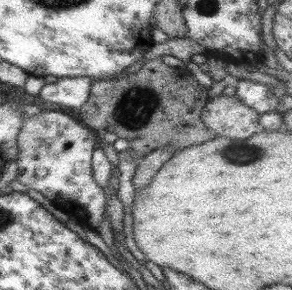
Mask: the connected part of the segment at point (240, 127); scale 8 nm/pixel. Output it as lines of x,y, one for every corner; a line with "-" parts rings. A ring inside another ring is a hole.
219,94
208,99
200,119
217,136
231,140
245,140
264,130
259,124
258,114
235,95

